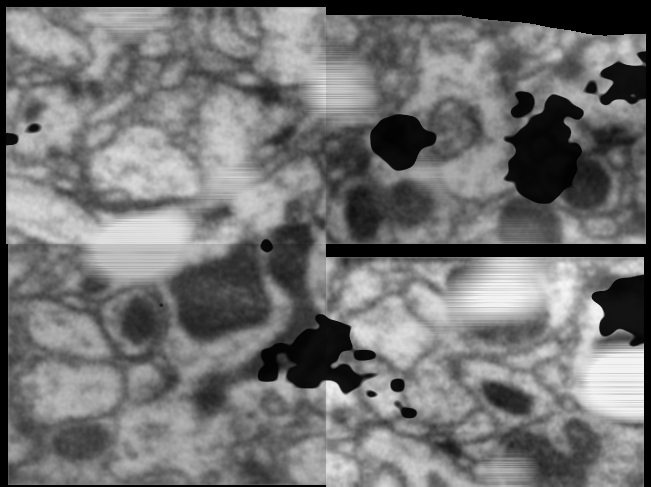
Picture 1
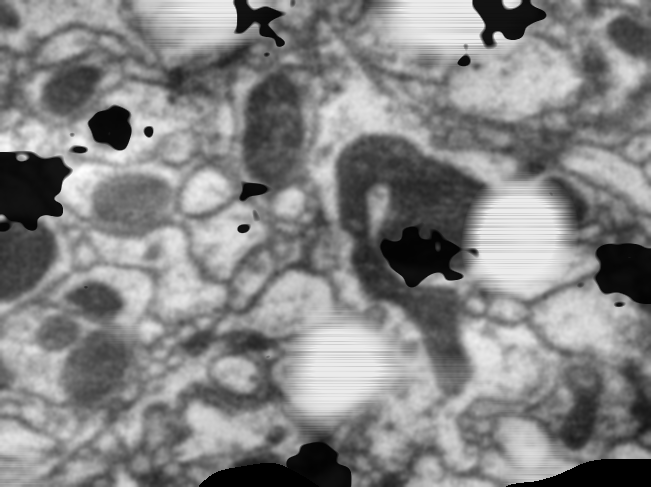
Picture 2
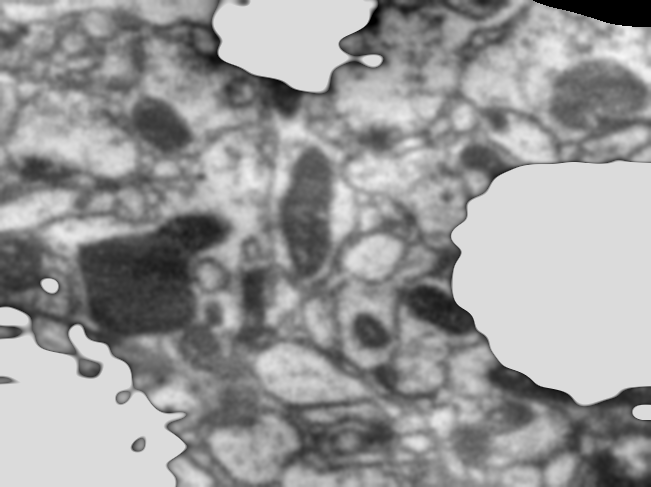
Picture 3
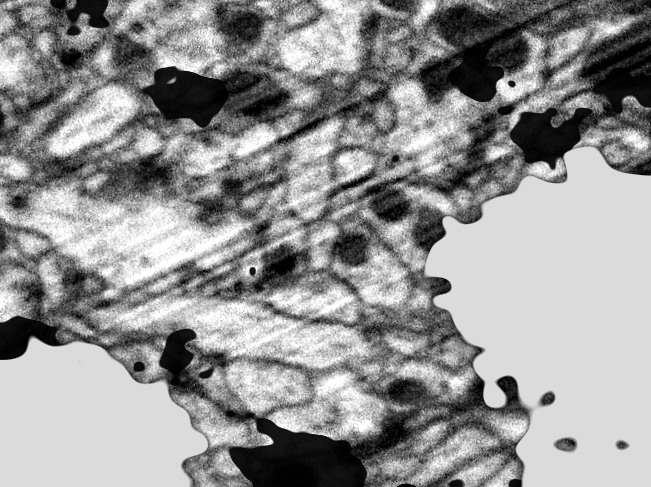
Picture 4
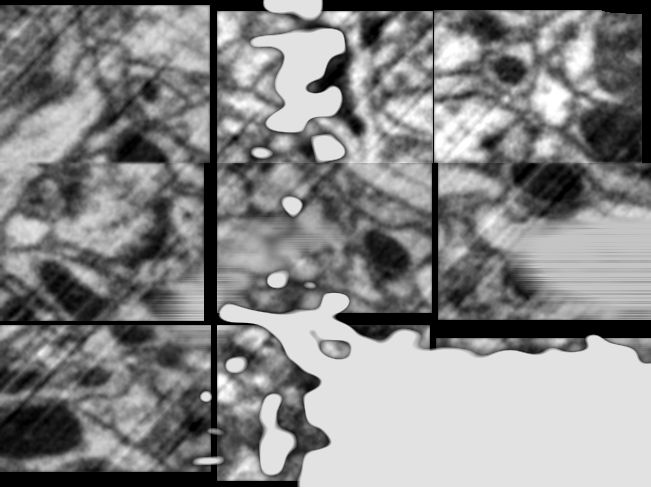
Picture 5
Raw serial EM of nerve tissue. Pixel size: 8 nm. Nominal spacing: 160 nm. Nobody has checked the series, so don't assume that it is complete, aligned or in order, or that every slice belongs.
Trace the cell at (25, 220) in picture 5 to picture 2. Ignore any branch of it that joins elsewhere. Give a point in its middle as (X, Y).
(205, 190)

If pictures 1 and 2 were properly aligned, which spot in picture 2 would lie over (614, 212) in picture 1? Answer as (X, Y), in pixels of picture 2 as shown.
(26, 106)

